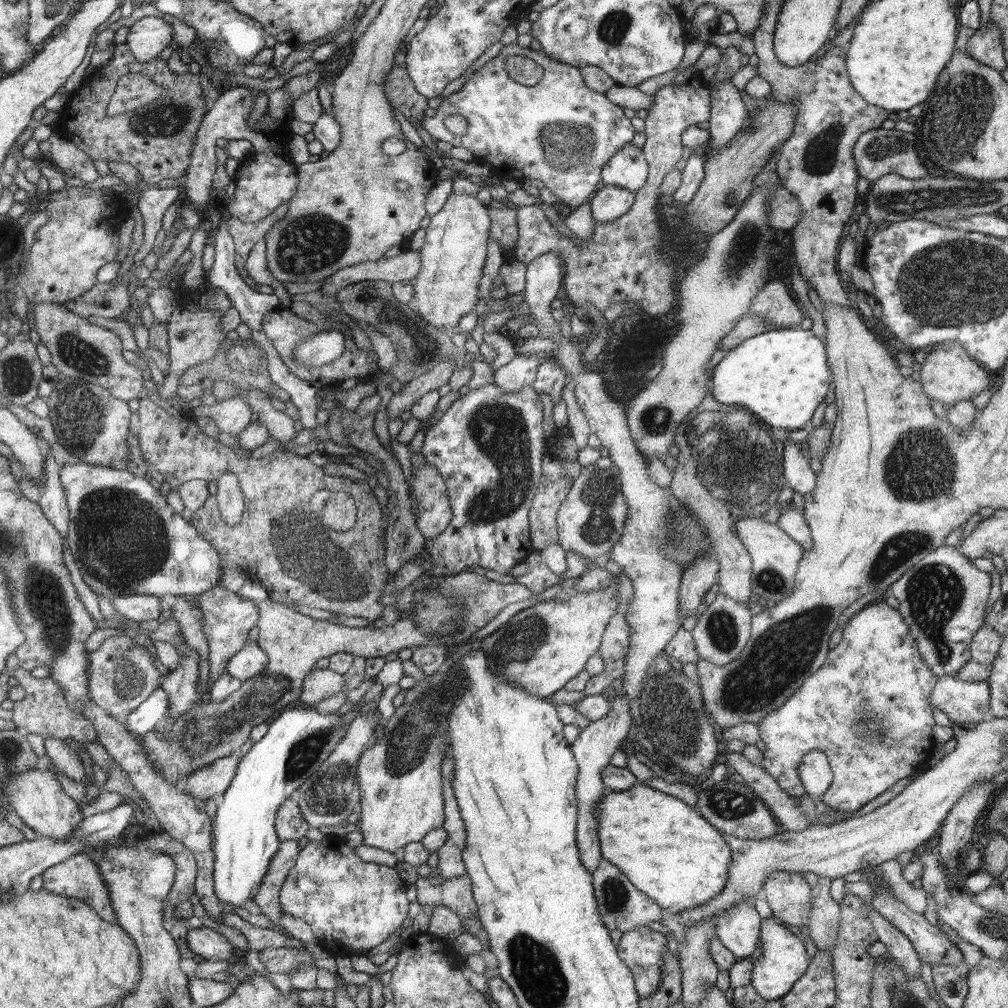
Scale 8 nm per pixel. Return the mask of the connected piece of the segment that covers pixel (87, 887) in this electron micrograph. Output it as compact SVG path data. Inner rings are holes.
M79 853L68 858L68 861L47 868L42 873L42 880L43 888L48 892L83 900L86 904L91 905L91 908L96 910L98 916L102 917L104 921L107 921L110 925L117 924L116 913L115 909L112 908L108 884L105 883L101 868L95 860L92 860L90 854Z

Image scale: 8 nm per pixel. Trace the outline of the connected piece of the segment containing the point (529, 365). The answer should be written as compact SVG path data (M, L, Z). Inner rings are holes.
M537 353L536 358L516 355L509 364L493 372L495 385L502 388L504 392L518 392L520 388L532 385L544 355Z

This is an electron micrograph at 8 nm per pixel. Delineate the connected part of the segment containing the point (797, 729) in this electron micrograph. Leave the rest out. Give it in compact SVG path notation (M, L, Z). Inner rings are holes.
M884 598L876 600L872 604L864 606L861 611L850 619L843 630L841 641L831 650L831 654L828 655L823 666L820 667L814 675L808 678L806 682L803 683L803 686L800 687L783 706L769 712L769 714L758 723L761 740L766 744L766 751L764 751L765 760L762 766L765 768L765 771L778 782L778 786L780 786L788 796L799 799L800 796L806 795L804 785L800 783L799 764L802 762L803 756L806 755L807 752L813 750L826 753L828 760L830 760L831 768L834 770L834 783L831 785L830 790L823 796L824 804L830 807L830 809L834 809L834 811L854 813L856 810L859 810L867 803L874 800L876 796L880 796L888 789L891 789L898 780L910 776L918 766L926 764L930 758L933 758L932 754L934 754L936 748L934 748L932 728L934 728L936 722L934 722L934 718L932 718L932 706L929 696L931 696L934 684L936 684L935 672L925 663L925 660L921 656L918 642L915 640L915 637L911 635L910 625L903 619L903 616L898 610L893 609L886 603Z

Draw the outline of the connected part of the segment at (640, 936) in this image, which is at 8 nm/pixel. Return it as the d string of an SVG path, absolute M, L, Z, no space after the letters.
M638 926L622 933L618 954L632 971L640 998L648 998L661 987L664 979L666 935L650 927Z

